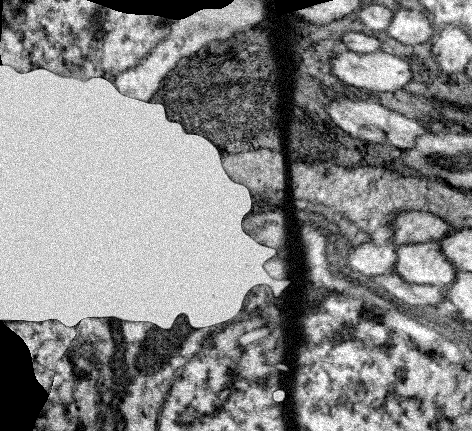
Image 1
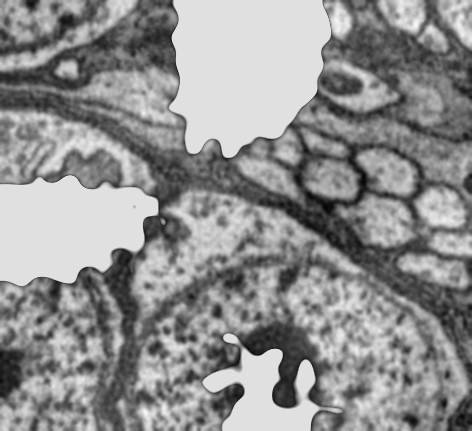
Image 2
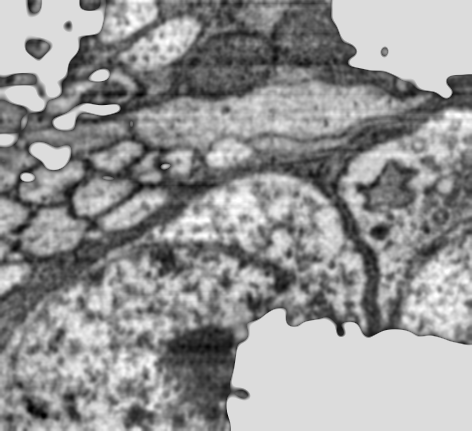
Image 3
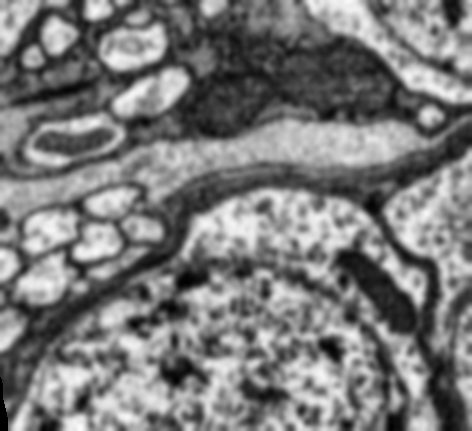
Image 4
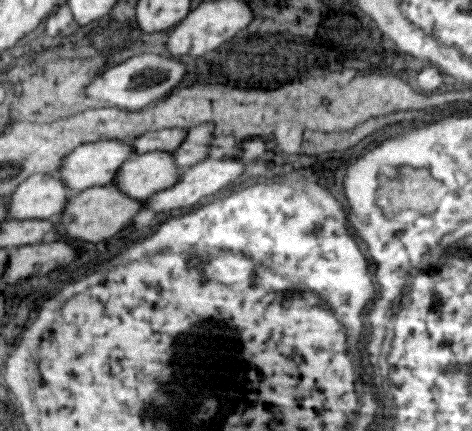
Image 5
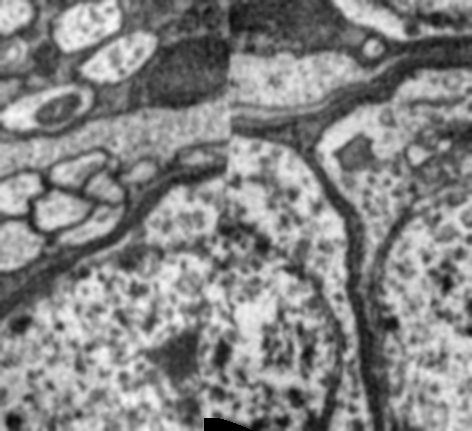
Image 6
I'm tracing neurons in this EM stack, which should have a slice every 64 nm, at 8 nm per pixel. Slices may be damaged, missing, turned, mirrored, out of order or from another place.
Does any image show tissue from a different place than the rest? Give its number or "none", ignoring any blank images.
none

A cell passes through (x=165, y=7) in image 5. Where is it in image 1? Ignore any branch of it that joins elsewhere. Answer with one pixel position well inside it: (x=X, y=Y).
(x=373, y=72)

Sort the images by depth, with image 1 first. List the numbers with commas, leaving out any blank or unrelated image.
1, 4, 6, 3, 5, 2

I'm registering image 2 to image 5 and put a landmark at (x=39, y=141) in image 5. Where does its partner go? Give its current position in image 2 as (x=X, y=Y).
(x=454, y=155)

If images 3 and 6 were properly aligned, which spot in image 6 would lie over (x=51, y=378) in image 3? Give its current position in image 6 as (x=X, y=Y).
(x=29, y=389)

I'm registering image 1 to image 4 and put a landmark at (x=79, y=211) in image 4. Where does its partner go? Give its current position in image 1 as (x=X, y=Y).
(x=436, y=228)

